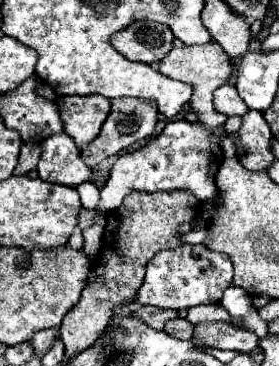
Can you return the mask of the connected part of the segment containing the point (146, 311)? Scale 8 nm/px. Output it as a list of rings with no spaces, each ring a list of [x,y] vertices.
[[[139,307],[135,309],[135,315],[139,315],[147,325],[151,325],[157,331],[165,329],[165,321],[177,317],[175,311],[167,311],[167,309],[157,309],[157,307]]]

